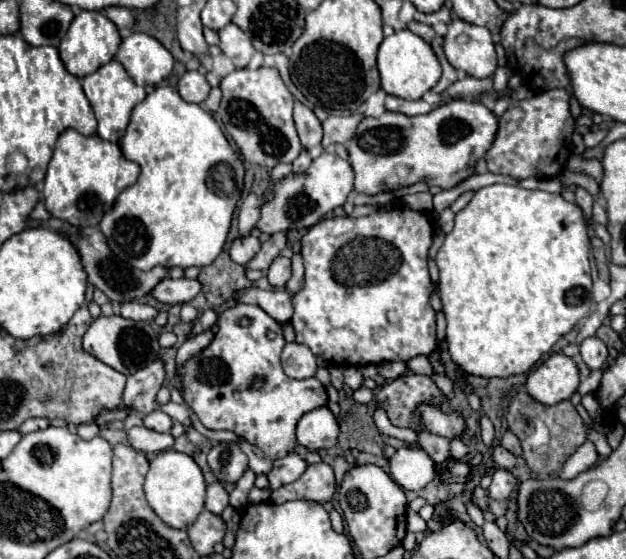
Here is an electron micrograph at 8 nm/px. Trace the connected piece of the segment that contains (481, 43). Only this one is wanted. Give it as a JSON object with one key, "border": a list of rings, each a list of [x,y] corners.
{"border":[[[454,19],[444,35],[444,53],[454,69],[472,77],[490,77],[496,71],[496,51],[486,27]]]}

